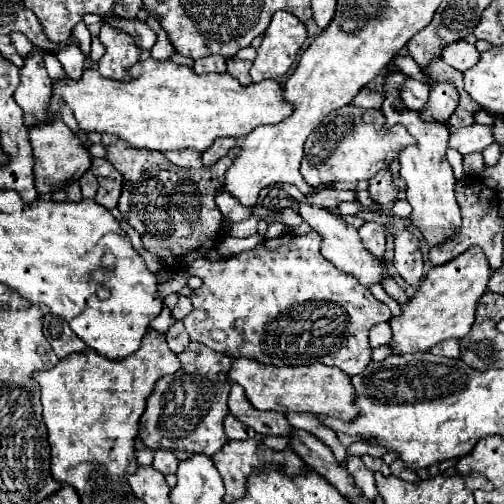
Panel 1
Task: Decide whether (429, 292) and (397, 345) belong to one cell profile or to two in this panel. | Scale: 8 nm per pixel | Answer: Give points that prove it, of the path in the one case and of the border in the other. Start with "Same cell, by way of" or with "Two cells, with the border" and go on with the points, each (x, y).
Same cell, by way of (405, 324)

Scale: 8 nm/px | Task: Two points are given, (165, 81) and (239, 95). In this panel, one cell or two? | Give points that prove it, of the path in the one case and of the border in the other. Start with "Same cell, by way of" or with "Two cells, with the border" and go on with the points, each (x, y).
Same cell, by way of (202, 93)

